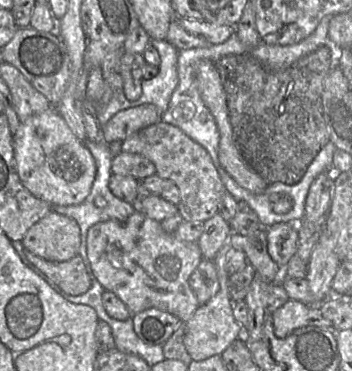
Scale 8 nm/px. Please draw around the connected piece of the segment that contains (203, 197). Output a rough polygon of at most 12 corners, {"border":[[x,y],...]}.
{"border":[[160,120],[121,142],[177,185],[183,221],[218,214],[225,191],[206,149]]}

